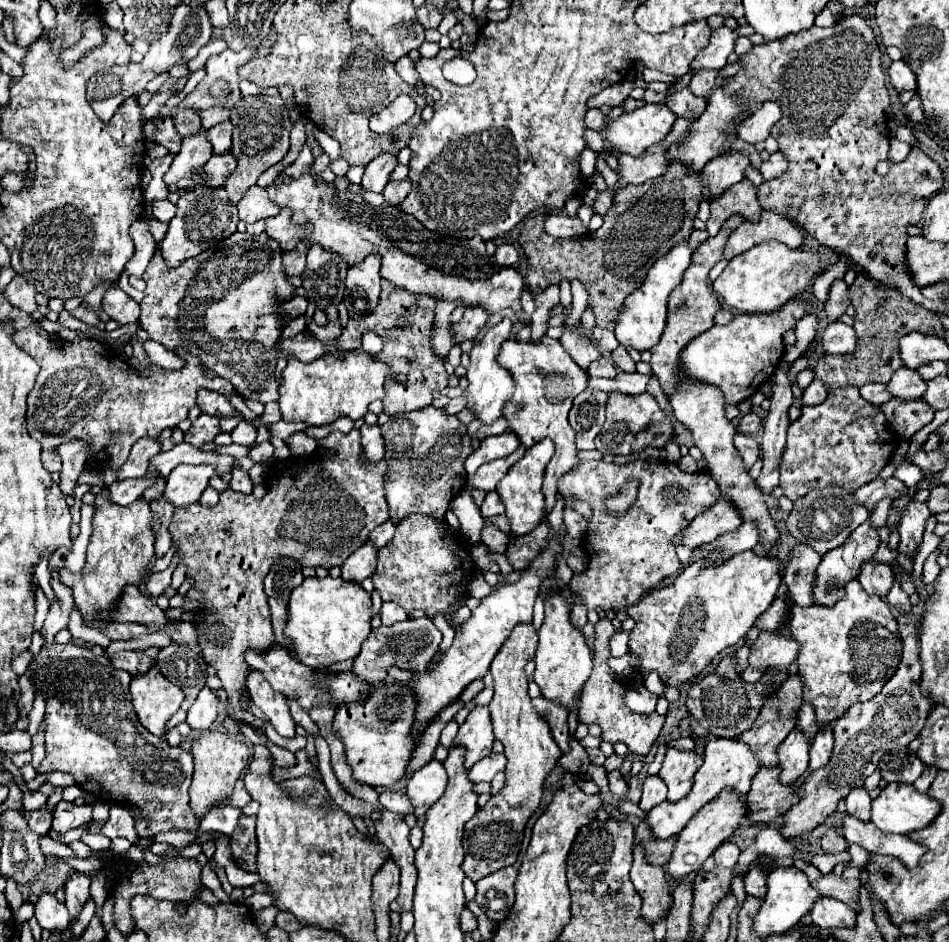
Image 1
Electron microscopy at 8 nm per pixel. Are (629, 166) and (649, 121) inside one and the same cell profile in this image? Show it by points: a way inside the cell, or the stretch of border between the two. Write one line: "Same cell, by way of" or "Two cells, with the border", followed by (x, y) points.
Two cells, with the border (622, 154), (637, 156), (643, 154), (650, 146), (662, 142), (676, 123), (677, 117)

